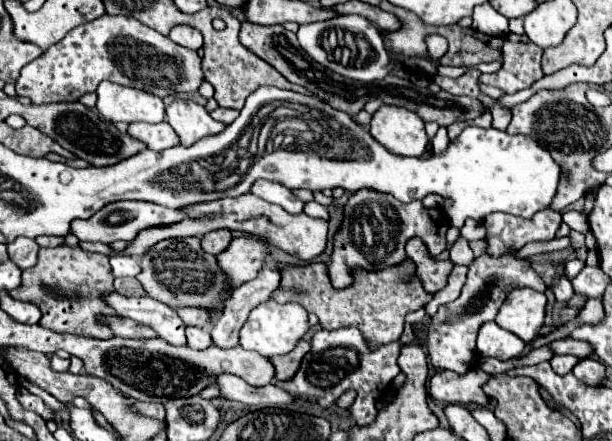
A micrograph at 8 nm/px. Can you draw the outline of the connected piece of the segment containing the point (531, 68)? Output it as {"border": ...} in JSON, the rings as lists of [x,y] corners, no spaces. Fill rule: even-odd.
{"border":[[[522,35],[520,43],[504,45],[504,67],[492,75],[482,75],[480,81],[484,85],[498,87],[504,93],[528,89],[544,75],[540,69],[540,57],[542,49],[530,43],[526,35]]]}

